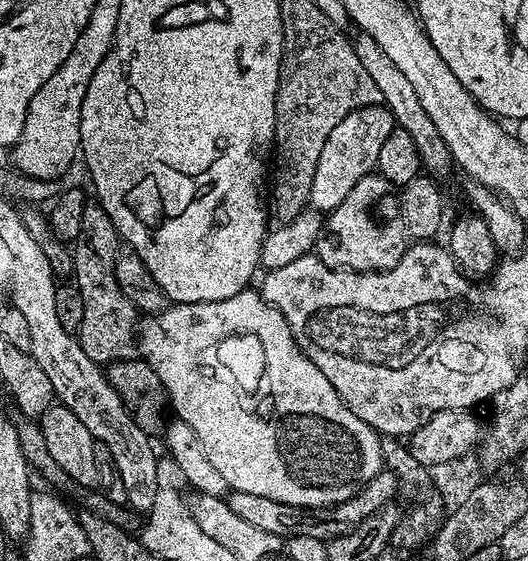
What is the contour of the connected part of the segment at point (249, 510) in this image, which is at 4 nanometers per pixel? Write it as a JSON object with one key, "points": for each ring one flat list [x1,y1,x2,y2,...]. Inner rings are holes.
{"points":[[387,469,382,470,372,481,368,481,352,498,343,503,337,503,331,507,293,507,284,505,284,501,271,501,268,497,259,497,256,493,240,493,230,491,225,496,228,509,236,513,236,517,241,517,243,521,249,521,253,527,264,529,264,533,276,533,283,541,291,535,303,535,304,537,316,537,323,541,335,539,338,535,348,533,360,525,376,509,388,505,397,496,397,479,392,472]]}

